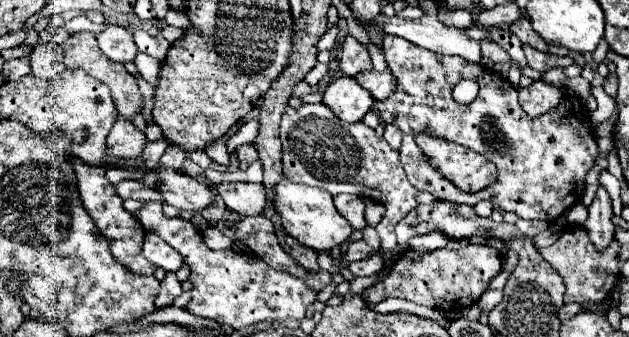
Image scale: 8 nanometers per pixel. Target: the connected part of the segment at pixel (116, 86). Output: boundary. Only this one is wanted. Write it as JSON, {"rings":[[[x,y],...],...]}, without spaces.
{"rings":[[[77,32],[77,34],[71,34],[65,42],[63,42],[63,52],[65,52],[65,66],[67,68],[83,68],[87,74],[91,74],[93,78],[101,80],[103,84],[107,84],[111,88],[111,94],[113,94],[113,102],[115,102],[115,108],[119,110],[121,116],[125,118],[131,118],[133,114],[137,114],[141,110],[141,92],[137,88],[137,82],[135,82],[135,76],[131,76],[123,64],[117,64],[113,60],[109,60],[99,48],[97,48],[97,40],[95,40],[95,34],[91,32]]]}

